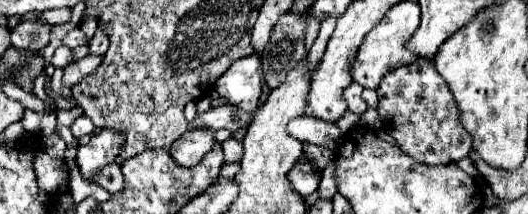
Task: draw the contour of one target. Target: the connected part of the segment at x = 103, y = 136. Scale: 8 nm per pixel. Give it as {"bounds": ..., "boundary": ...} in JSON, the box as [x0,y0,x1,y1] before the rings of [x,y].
{"bounds":[77,129,125,183],"boundary":[[[103,129],[97,135],[93,135],[87,145],[79,145],[77,165],[79,165],[81,177],[87,183],[91,183],[91,179],[117,157],[123,141],[125,139],[121,133],[111,131],[111,129]]]}

